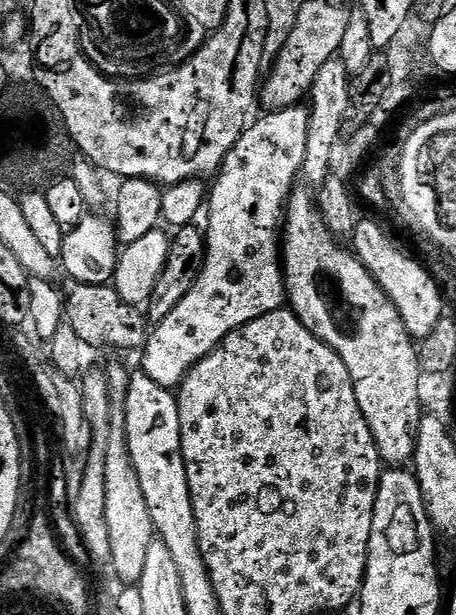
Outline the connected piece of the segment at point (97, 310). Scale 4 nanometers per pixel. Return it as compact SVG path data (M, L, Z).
M68 279L61 292L65 297L65 320L77 330L85 342L97 350L103 348L142 349L149 335L149 321L142 307L126 304L115 293L114 287L105 284L82 284Z

